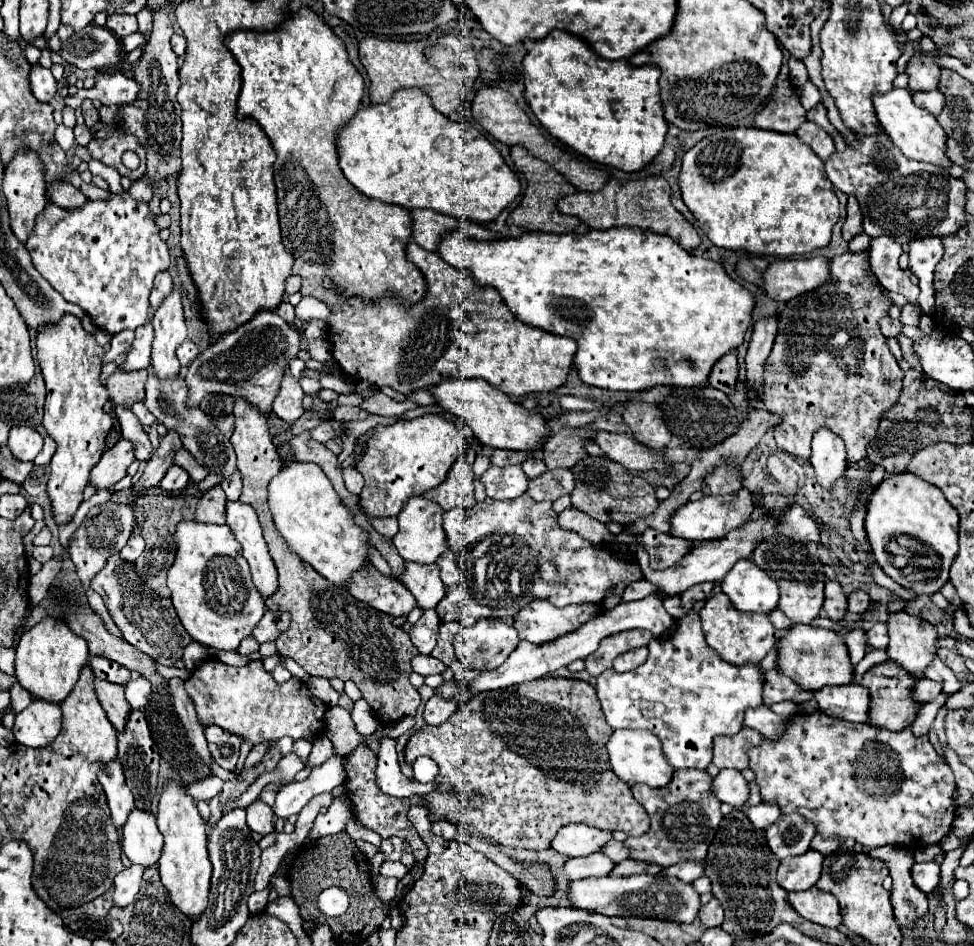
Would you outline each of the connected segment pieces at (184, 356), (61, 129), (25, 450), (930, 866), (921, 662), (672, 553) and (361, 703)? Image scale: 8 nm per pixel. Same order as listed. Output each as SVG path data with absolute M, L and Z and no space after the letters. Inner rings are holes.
M185 341L185 343L177 349L177 359L181 361L183 367L189 367L191 361L197 359L197 355L199 355L199 349L197 349L197 345L195 345L193 341Z
M59 125L59 127L57 127L57 131L55 131L55 139L57 139L57 143L59 143L65 151L69 151L69 149L75 145L73 129L71 129L71 127L65 127L65 125Z
M13 427L9 435L9 449L19 461L33 461L43 449L43 437L33 427Z
M935 861L915 863L911 869L911 877L923 893L933 893L935 887L939 885L939 865Z
M905 611L889 615L887 655L899 663L909 675L921 677L937 655L937 629Z
M655 529L643 531L643 545L649 551L651 569L673 567L693 549L693 541L675 539L669 533L661 533Z
M363 697L355 703L355 707L351 711L351 717L353 717L355 725L357 725L357 731L363 733L363 735L371 735L375 731L375 727L377 727L377 719L373 715L373 709Z

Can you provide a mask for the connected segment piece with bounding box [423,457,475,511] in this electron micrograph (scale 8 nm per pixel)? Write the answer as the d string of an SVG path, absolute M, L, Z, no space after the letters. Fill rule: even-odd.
M459 457L451 465L447 479L423 495L431 501L437 501L445 511L453 509L453 507L473 507L475 505L473 477L475 475L473 475L471 463L467 463L463 457Z

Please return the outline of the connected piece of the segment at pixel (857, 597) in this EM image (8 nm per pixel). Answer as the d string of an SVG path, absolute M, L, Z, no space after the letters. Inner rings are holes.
M855 591L849 595L849 613L851 611L865 611L869 607L869 595L865 591Z

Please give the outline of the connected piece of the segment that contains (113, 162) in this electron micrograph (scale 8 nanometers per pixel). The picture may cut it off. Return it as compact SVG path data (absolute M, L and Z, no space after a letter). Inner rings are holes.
M115 131L111 137L99 141L99 139L91 139L91 143L87 145L89 153L93 159L109 165L109 167L115 167L123 177L129 177L131 181L137 181L145 175L145 149L135 141L135 137L127 135L127 133L121 133L121 131ZM125 151L135 151L141 159L141 165L139 169L131 171L127 169L123 163L121 163L121 155Z

